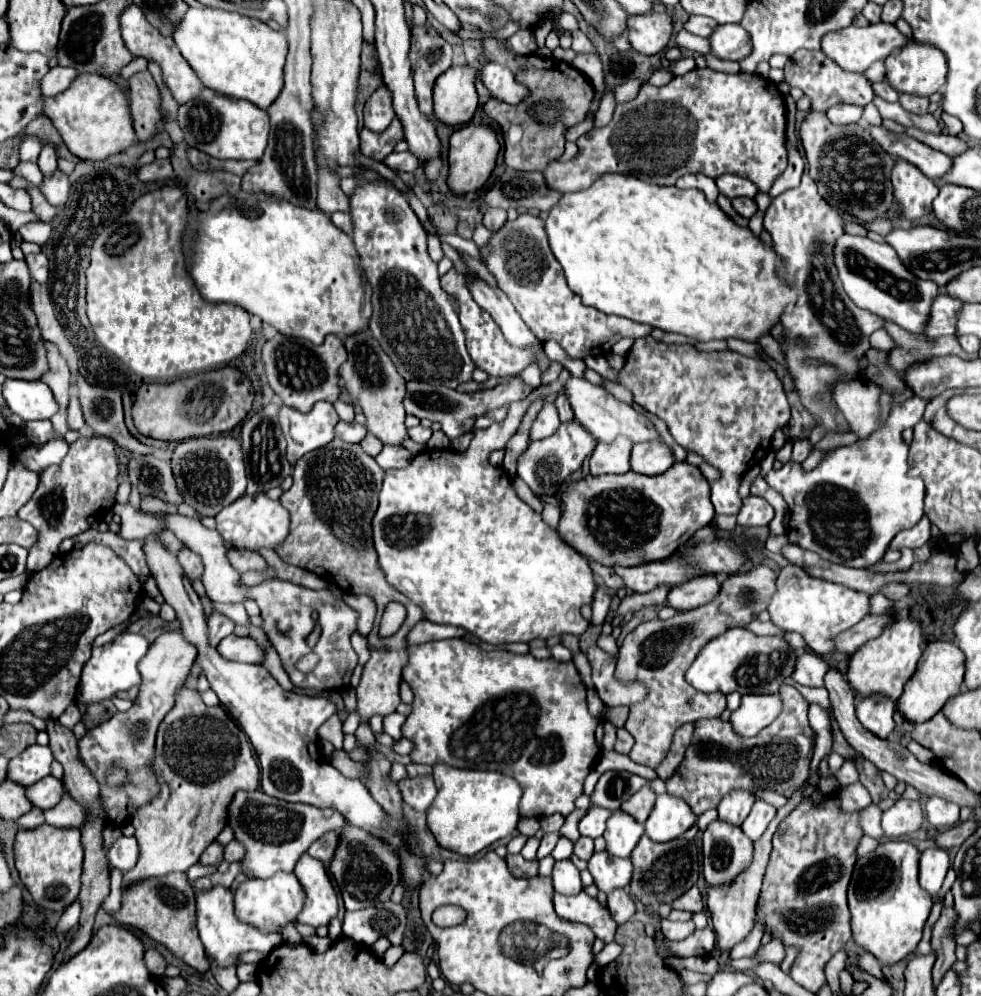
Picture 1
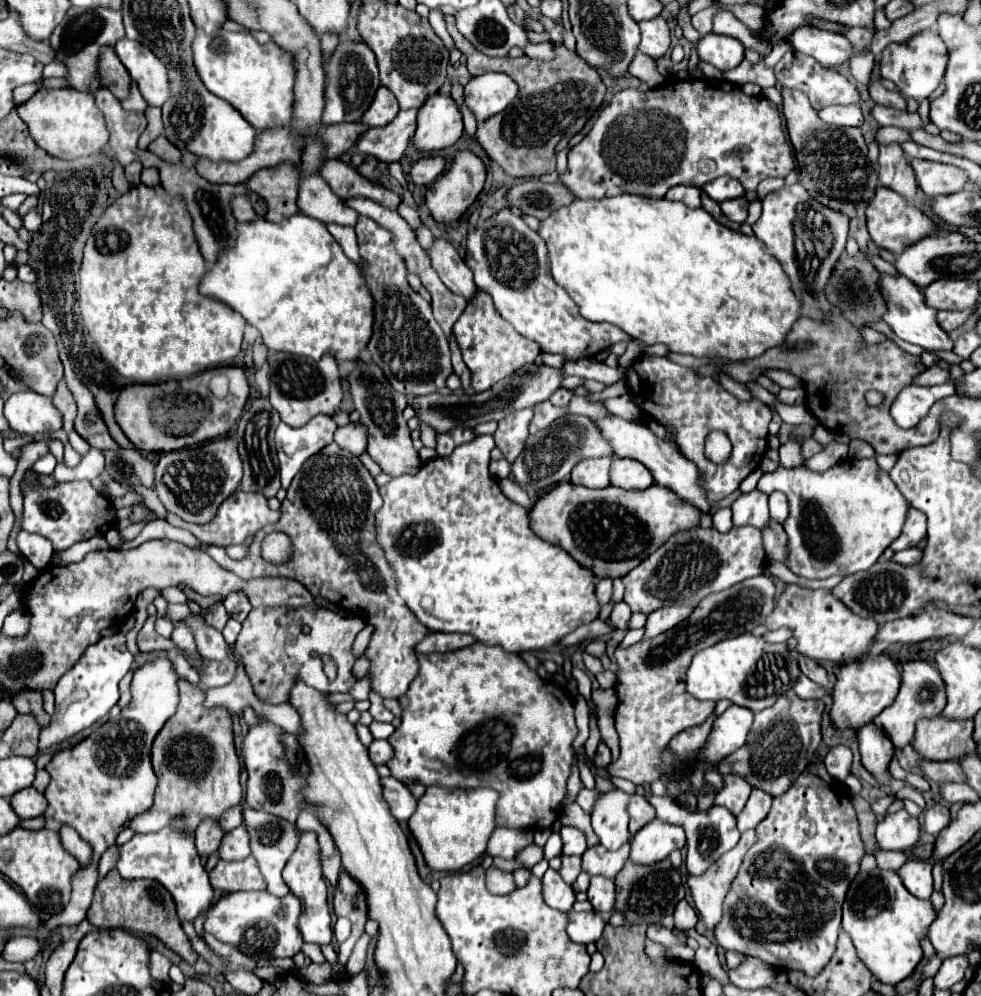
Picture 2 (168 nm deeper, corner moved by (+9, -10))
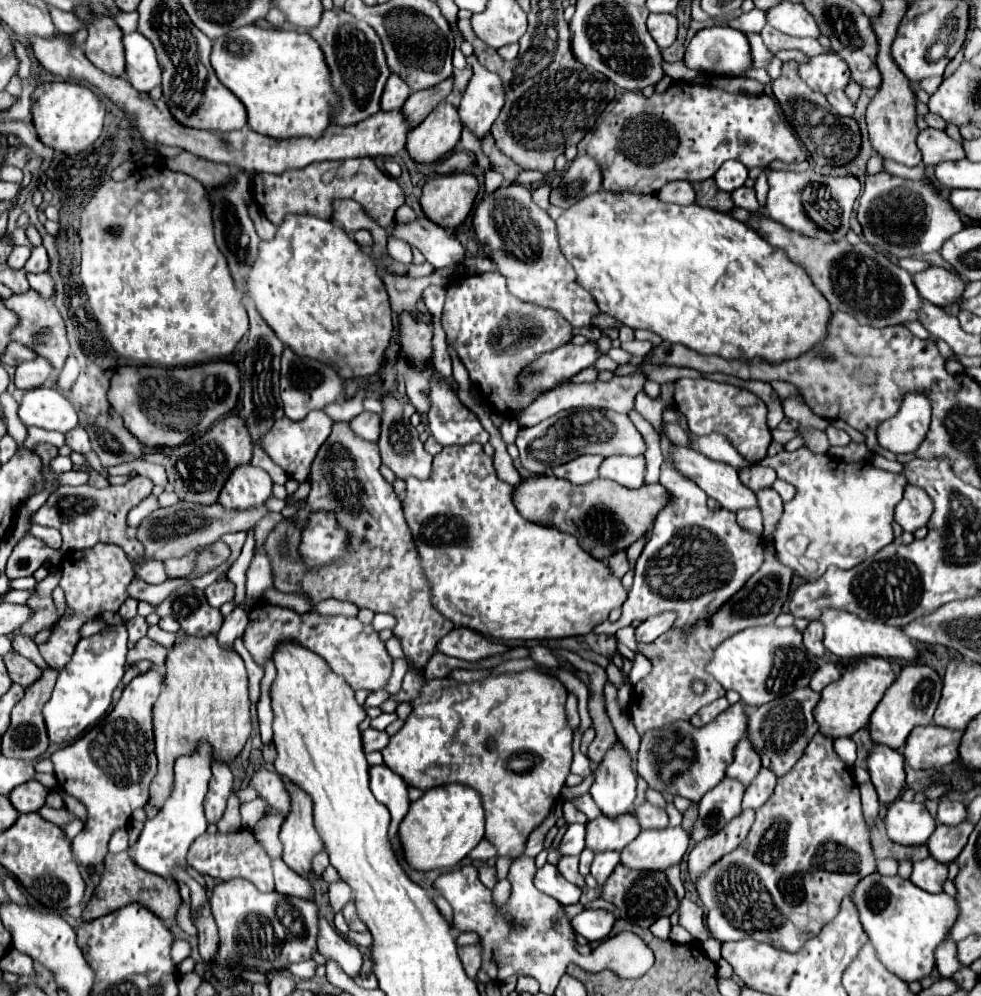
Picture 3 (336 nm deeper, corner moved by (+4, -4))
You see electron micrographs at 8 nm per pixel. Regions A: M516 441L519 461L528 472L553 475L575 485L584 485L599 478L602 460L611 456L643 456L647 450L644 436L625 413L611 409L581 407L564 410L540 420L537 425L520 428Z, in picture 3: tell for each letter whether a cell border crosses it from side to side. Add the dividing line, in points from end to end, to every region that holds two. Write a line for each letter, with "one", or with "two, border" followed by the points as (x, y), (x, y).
A: two, border (604, 457), (594, 453), (576, 456), (566, 463), (558, 464), (550, 472), (551, 474)

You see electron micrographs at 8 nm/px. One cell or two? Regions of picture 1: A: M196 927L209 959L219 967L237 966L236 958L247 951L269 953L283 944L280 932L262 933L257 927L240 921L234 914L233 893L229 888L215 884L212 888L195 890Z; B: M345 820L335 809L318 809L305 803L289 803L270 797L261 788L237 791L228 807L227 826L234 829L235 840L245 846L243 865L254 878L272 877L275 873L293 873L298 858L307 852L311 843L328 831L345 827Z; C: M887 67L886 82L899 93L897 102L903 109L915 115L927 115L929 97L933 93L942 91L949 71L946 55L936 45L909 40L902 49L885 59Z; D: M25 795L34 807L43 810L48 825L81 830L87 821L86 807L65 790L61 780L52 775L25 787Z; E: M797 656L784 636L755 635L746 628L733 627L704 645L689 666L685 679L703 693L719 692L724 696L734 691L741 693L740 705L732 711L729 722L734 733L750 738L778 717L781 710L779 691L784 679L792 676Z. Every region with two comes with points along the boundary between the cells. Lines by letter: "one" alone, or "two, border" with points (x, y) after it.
A: one
B: one
C: two, border (899, 94), (905, 92), (928, 97)
D: two, border (64, 789), (61, 799), (55, 805), (43, 810)
E: two, border (778, 694), (747, 693), (741, 695)

